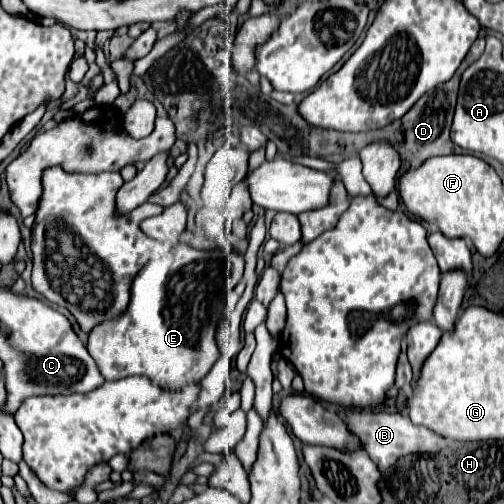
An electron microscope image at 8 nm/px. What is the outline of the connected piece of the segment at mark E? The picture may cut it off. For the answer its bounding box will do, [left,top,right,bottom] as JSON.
[86,243,244,391]

